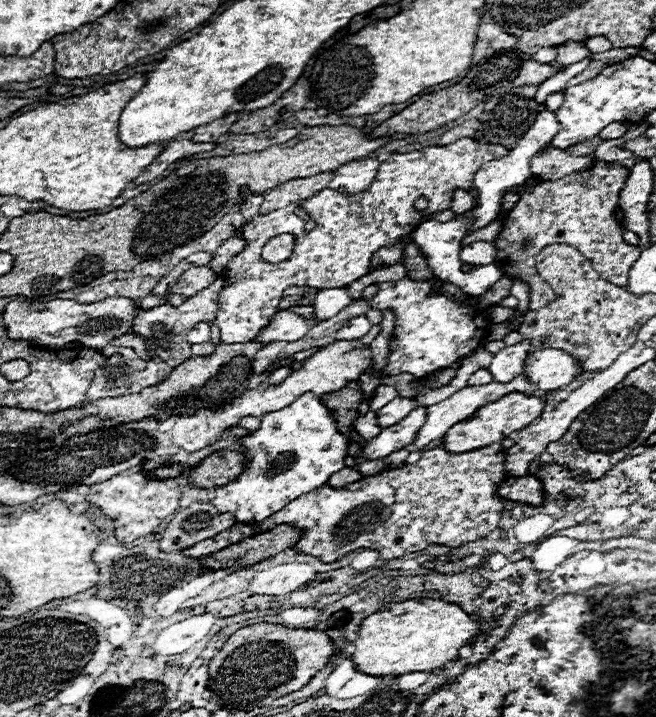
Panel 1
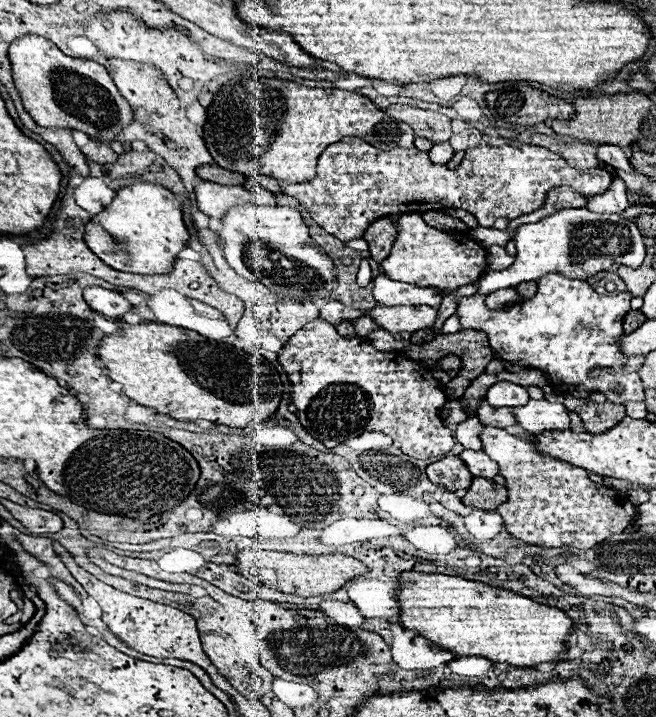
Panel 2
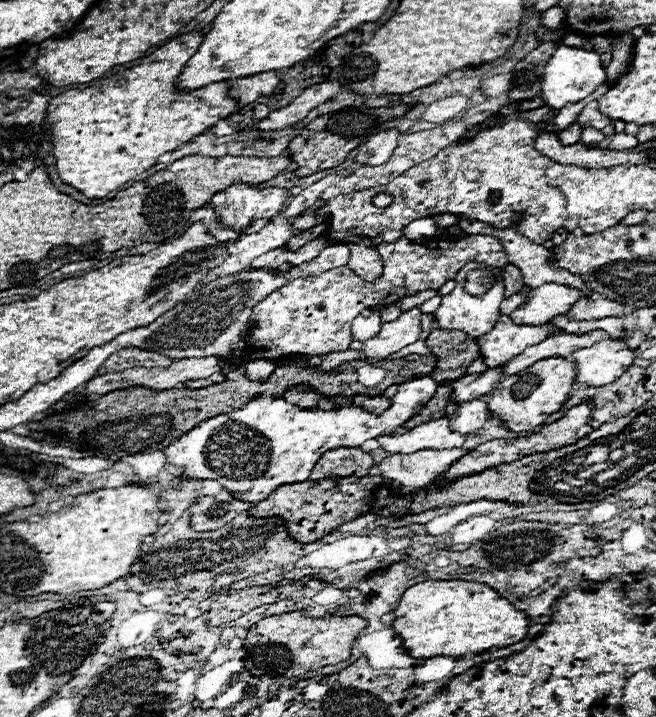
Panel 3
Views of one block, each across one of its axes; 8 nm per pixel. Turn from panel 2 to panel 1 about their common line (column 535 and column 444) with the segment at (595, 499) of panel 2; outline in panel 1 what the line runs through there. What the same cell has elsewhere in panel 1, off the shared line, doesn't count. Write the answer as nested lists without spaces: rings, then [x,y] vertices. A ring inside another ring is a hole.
[[[500,444],[464,454],[448,454],[438,446],[424,450],[416,464],[364,476],[346,488],[336,490],[324,484],[316,492],[292,500],[280,512],[268,516],[268,520],[262,520],[256,534],[278,524],[304,528],[306,532],[294,548],[322,562],[334,562],[358,548],[378,550],[384,560],[424,550],[430,544],[458,548],[466,542],[486,538],[498,526],[504,500],[496,494],[496,488],[506,478],[504,448]]]

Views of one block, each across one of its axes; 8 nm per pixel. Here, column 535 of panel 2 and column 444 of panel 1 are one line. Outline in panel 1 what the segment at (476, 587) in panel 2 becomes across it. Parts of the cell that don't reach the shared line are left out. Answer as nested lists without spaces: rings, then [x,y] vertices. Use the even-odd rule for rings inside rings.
[[[416,598],[408,602],[392,602],[366,616],[354,642],[352,662],[370,676],[402,676],[408,672],[430,672],[444,668],[458,658],[458,650],[470,644],[480,634],[478,622],[474,622],[458,604]]]

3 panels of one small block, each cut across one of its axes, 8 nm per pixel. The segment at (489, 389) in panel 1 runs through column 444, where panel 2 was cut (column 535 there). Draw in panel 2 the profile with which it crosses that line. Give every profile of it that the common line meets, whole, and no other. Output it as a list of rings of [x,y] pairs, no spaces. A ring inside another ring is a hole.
[[[528,400],[528,404],[512,408],[518,424],[530,434],[538,434],[544,430],[562,430],[570,428],[568,410],[558,402],[548,400]]]

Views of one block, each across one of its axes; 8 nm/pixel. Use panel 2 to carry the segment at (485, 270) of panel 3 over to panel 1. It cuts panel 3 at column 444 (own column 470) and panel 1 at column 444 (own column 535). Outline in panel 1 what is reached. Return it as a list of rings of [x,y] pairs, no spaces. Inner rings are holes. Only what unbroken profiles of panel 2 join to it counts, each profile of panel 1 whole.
[[[410,278],[380,284],[380,290],[370,300],[370,306],[376,310],[394,306],[396,314],[394,342],[390,342],[388,366],[380,370],[380,374],[408,372],[416,378],[426,378],[438,370],[450,368],[450,364],[472,354],[484,342],[484,336],[488,332],[488,320],[478,310],[448,302],[448,298],[442,294],[422,296],[422,282],[414,282]]]

